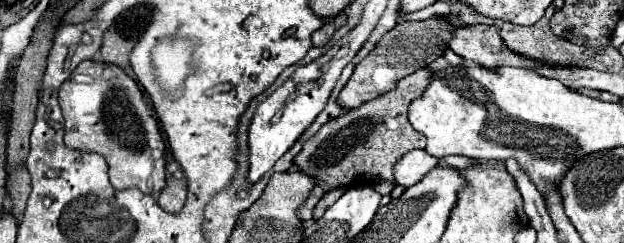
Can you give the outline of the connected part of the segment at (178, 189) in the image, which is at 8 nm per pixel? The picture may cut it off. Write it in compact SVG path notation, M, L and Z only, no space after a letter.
M167 155L167 179L165 179L165 187L159 193L159 207L167 213L175 213L183 207L187 199L187 189L185 189L185 175L183 169L175 163L175 159L171 155Z

